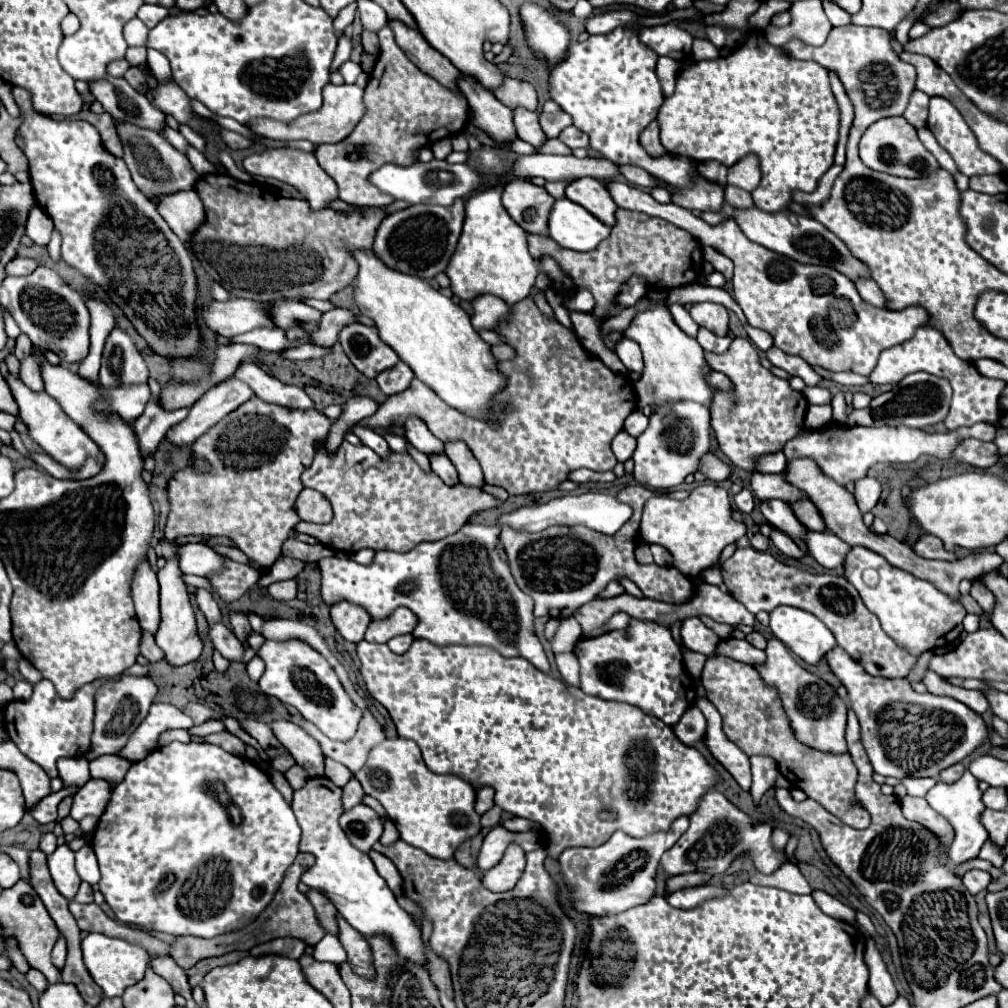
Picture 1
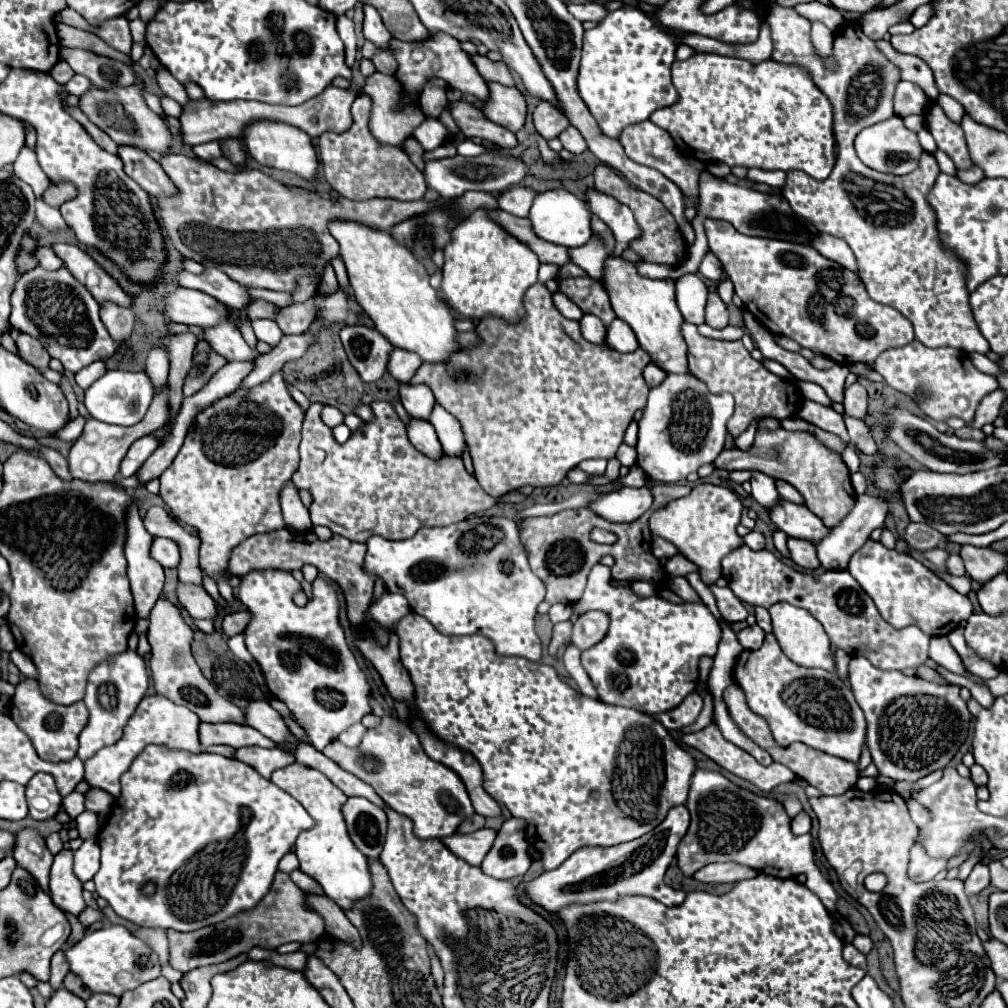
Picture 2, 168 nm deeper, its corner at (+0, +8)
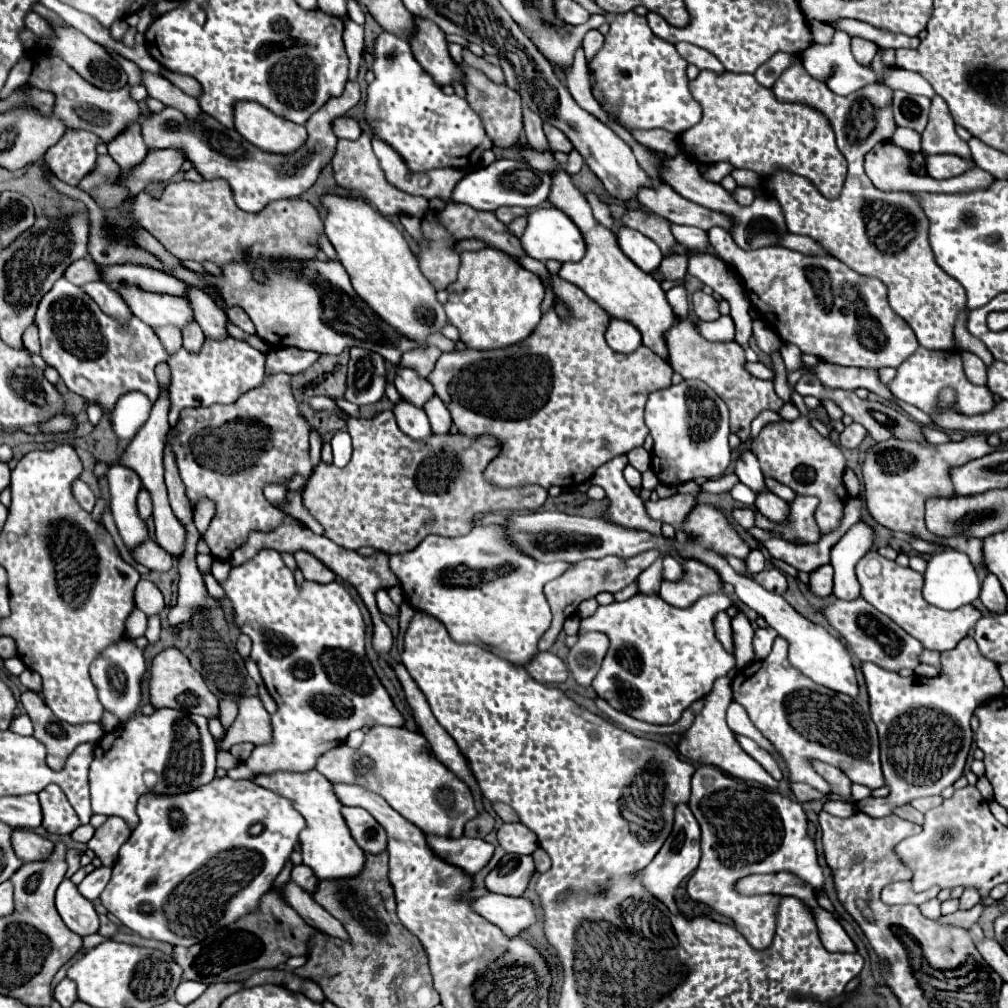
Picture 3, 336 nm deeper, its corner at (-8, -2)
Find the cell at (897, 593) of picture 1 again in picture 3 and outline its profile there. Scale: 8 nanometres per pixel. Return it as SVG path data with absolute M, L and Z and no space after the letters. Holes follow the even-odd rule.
M870 551L860 559L860 563L856 565L856 577L862 585L862 597L870 605L874 605L880 613L888 615L906 633L916 637L926 649L934 649L940 653L954 649L956 643L964 639L968 631L974 629L974 625L982 617L982 613L974 605L962 605L960 609L954 611L944 611L944 609L936 609L934 605L928 605L922 597L924 577L910 567L900 567L894 561L880 557L876 551Z

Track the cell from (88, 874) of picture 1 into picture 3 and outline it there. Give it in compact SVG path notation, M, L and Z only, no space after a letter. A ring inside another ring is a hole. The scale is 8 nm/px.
M102 865L102 867L96 867L92 873L88 873L84 881L78 885L78 889L86 899L94 901L96 897L100 897L108 881L110 881L110 867Z

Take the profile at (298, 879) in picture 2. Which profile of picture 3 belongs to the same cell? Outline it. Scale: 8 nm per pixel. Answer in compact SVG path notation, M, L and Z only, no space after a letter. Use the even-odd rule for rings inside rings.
M298 865L298 867L292 869L292 881L296 885L300 885L302 889L306 889L308 893L314 893L316 887L318 887L318 879L316 879L314 871L306 865Z

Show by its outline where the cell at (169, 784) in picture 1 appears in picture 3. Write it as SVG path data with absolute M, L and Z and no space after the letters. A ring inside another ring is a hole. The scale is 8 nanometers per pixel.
M214 777L202 789L192 789L176 797L146 793L138 799L138 817L140 823L120 847L112 877L100 901L108 913L116 915L134 933L184 947L196 945L246 913L256 911L260 897L272 889L274 879L296 849L300 831L306 825L292 801L250 779L236 781L230 777ZM174 809L182 813L182 821L170 817Z

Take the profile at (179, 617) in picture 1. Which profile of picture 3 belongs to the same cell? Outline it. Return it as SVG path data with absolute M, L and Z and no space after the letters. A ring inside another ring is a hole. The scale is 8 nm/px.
M168 647L168 649L160 651L152 661L150 701L156 709L172 707L172 709L178 709L178 711L204 715L206 719L212 719L212 717L220 715L220 699L208 689L202 675L190 665L188 657L176 647Z

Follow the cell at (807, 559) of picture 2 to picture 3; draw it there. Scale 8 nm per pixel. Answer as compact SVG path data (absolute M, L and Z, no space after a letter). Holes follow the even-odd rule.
M822 565L810 573L810 589L820 597L832 593L832 565Z

